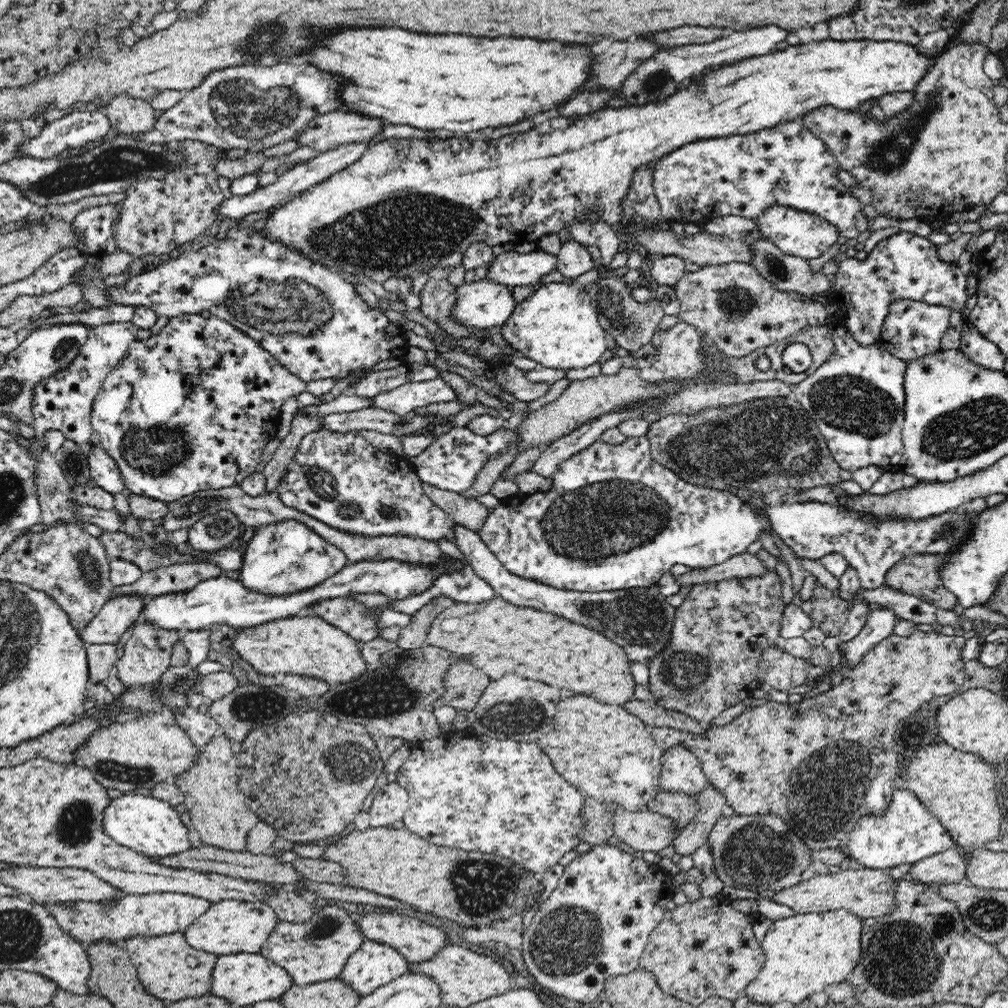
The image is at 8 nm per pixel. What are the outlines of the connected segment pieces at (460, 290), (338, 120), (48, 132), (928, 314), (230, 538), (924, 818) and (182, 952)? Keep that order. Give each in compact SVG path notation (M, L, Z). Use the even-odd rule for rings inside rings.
M486 279L456 288L458 298L450 310L452 321L468 329L502 326L512 316L516 305L512 291Z
M336 110L315 116L297 139L301 145L324 153L342 144L371 143L384 125L386 122L379 118L352 110Z
M96 108L94 111L74 111L70 114L47 123L38 137L32 138L22 146L26 157L34 156L38 159L58 157L66 150L81 150L93 142L103 142L104 138L114 132L109 118Z
M897 300L885 316L878 344L900 360L914 360L940 351L941 338L950 326L951 310L942 305L926 304L917 300Z
M220 510L204 516L187 529L192 549L212 552L230 546L241 536L244 527L234 513Z
M895 789L884 815L868 815L859 819L850 831L845 848L848 859L858 860L866 868L887 871L900 864L914 864L926 856L944 852L955 846L946 827L910 790Z
M183 933L155 937L137 936L122 942L122 947L130 955L140 982L150 995L168 1004L209 994L210 976L217 956L192 948Z

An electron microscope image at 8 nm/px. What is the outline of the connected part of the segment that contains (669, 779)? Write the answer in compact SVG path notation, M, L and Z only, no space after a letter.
M678 745L663 751L659 790L696 798L708 784L701 763L690 750Z

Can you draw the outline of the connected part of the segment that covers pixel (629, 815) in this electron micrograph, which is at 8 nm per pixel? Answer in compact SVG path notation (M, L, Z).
M617 806L613 814L615 836L632 851L658 852L672 845L683 828L677 828L671 818L646 809L630 812Z

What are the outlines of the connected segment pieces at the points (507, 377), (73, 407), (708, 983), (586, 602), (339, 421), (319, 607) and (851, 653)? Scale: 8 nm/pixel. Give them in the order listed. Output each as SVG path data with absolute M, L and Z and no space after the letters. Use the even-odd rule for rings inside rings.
M513 364L501 365L494 378L504 390L508 390L510 394L516 396L517 400L524 400L524 402L542 398L553 386L548 382L528 380L525 371L518 369Z
M132 322L103 324L88 328L88 338L78 356L45 383L33 388L33 423L35 436L41 439L47 430L60 430L66 439L73 440L85 449L97 443L91 412L96 395L102 388L106 375L114 370L126 356L130 344L137 338L139 328Z
M725 896L700 897L698 900L676 907L669 920L664 919L649 934L648 944L639 960L639 969L650 971L658 986L666 993L700 1006L710 997L736 1000L744 993L746 985L754 980L765 963L765 954L754 934L746 934L746 920L740 922L738 914L724 902Z
M462 525L455 526L455 545L465 554L468 562L476 575L483 578L494 589L495 596L502 597L510 604L517 607L530 606L538 608L541 612L552 612L562 618L568 618L572 622L578 622L582 626L605 635L611 642L618 644L625 650L630 662L646 663L655 655L658 655L671 640L672 626L675 620L676 607L670 605L669 597L664 596L657 586L650 588L625 588L622 590L602 592L580 592L578 590L566 590L556 588L549 584L542 584L530 580L524 576L516 576L513 572L507 571L498 557L486 546L481 536Z
M374 407L352 410L353 412L338 412L324 416L321 419L318 430L332 432L350 432L361 430L377 430L384 434L397 434L405 437L406 434L414 434L416 430L422 430L430 424L435 416L416 416L410 424L401 424L402 417Z
M346 596L318 600L310 604L306 610L306 614L322 618L358 642L371 642L379 633L375 628L377 618L366 616L366 607Z
M882 606L870 612L862 632L850 642L839 644L840 651L846 651L846 659L848 659L847 666L843 668L852 668L854 664L858 664L864 654L894 632L896 622L900 622L900 618L891 608Z

